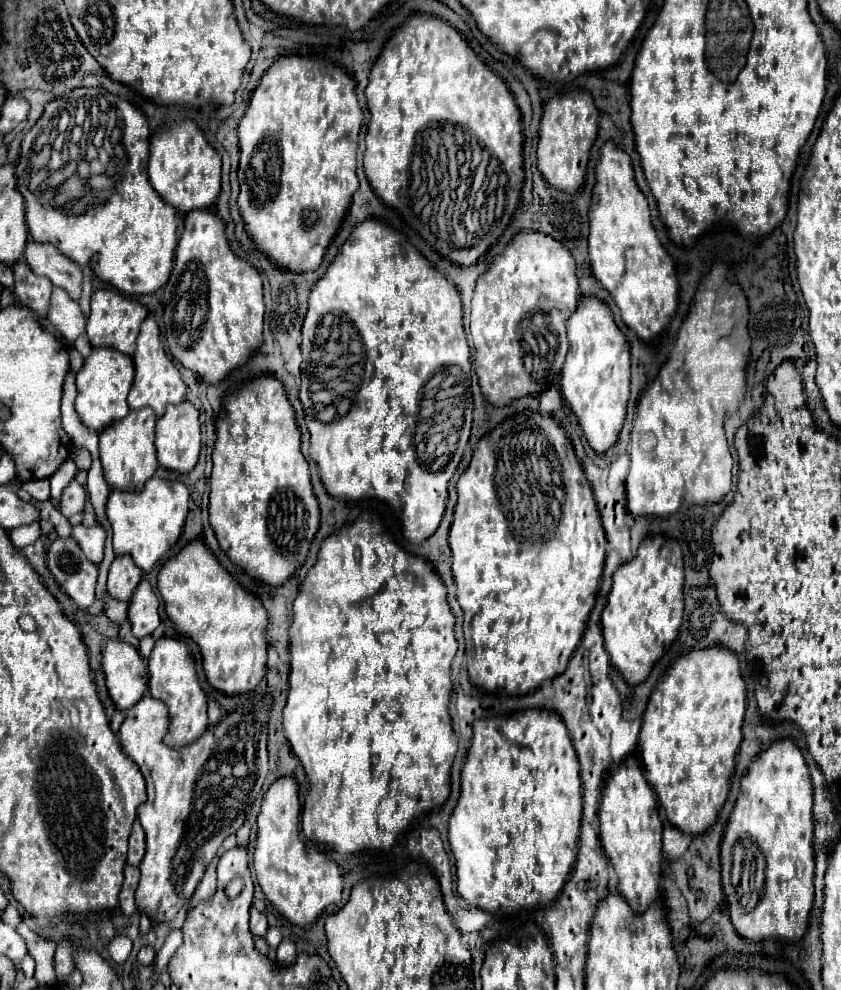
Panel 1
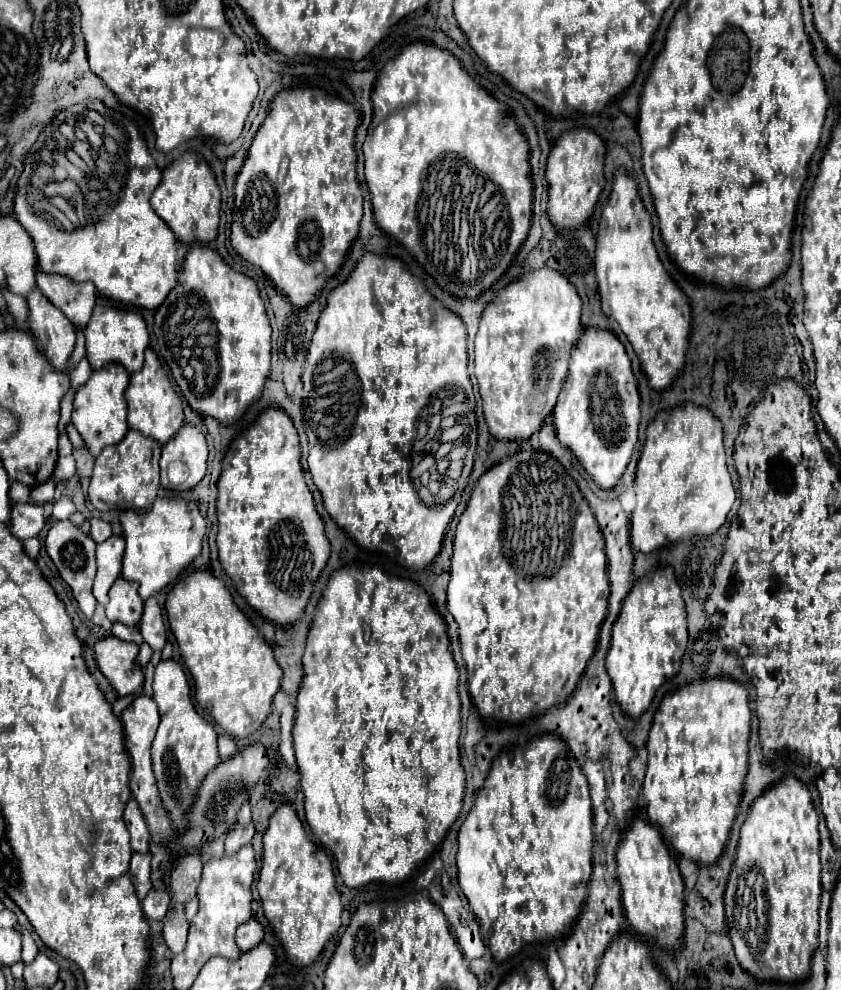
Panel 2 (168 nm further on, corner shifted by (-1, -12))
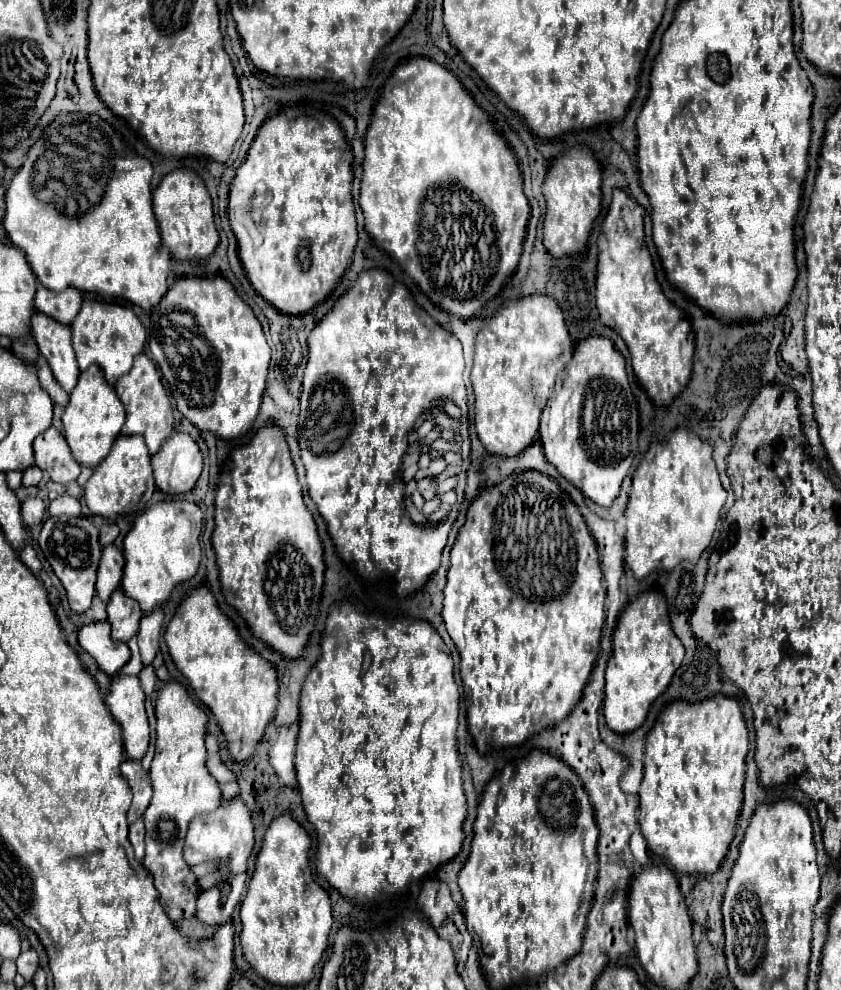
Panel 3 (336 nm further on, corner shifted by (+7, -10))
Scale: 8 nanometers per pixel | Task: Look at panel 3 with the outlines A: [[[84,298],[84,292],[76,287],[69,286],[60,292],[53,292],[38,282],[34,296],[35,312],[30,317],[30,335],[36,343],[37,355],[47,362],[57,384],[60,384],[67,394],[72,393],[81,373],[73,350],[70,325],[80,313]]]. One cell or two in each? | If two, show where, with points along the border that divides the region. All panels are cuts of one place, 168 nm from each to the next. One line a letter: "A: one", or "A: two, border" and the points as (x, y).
A: two, border (35, 311), (40, 311), (69, 325)

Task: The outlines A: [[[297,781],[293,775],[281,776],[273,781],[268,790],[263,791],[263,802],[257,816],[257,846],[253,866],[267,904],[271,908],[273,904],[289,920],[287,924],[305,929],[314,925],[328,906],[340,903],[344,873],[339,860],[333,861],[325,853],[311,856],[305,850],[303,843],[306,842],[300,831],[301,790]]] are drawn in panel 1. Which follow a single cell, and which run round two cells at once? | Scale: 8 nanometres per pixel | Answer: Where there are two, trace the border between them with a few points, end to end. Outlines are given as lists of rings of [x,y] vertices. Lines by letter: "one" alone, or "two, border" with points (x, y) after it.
A: one

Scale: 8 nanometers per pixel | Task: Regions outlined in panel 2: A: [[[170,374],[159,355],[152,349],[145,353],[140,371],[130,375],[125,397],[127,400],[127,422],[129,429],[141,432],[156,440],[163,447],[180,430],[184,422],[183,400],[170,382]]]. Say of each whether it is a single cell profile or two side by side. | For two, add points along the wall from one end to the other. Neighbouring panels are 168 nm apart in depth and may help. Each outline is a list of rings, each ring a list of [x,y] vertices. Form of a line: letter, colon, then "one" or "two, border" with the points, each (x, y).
A: one

